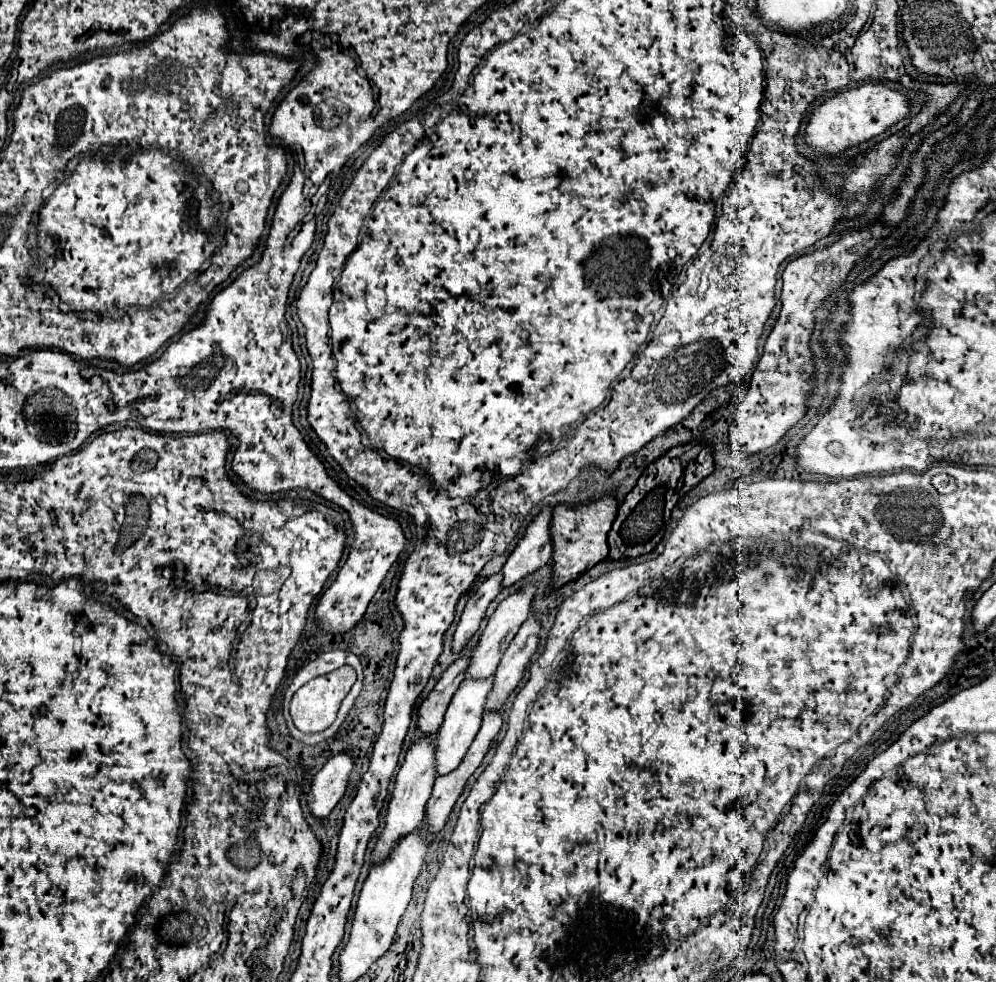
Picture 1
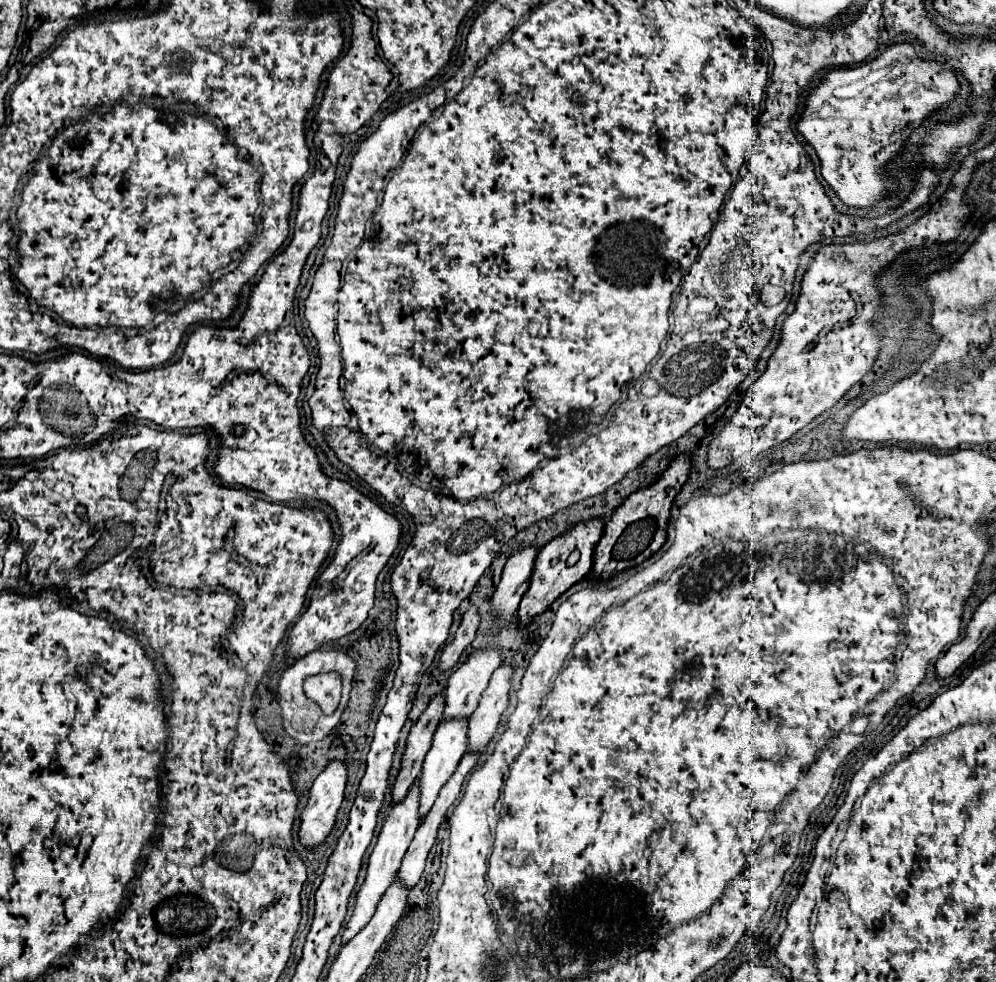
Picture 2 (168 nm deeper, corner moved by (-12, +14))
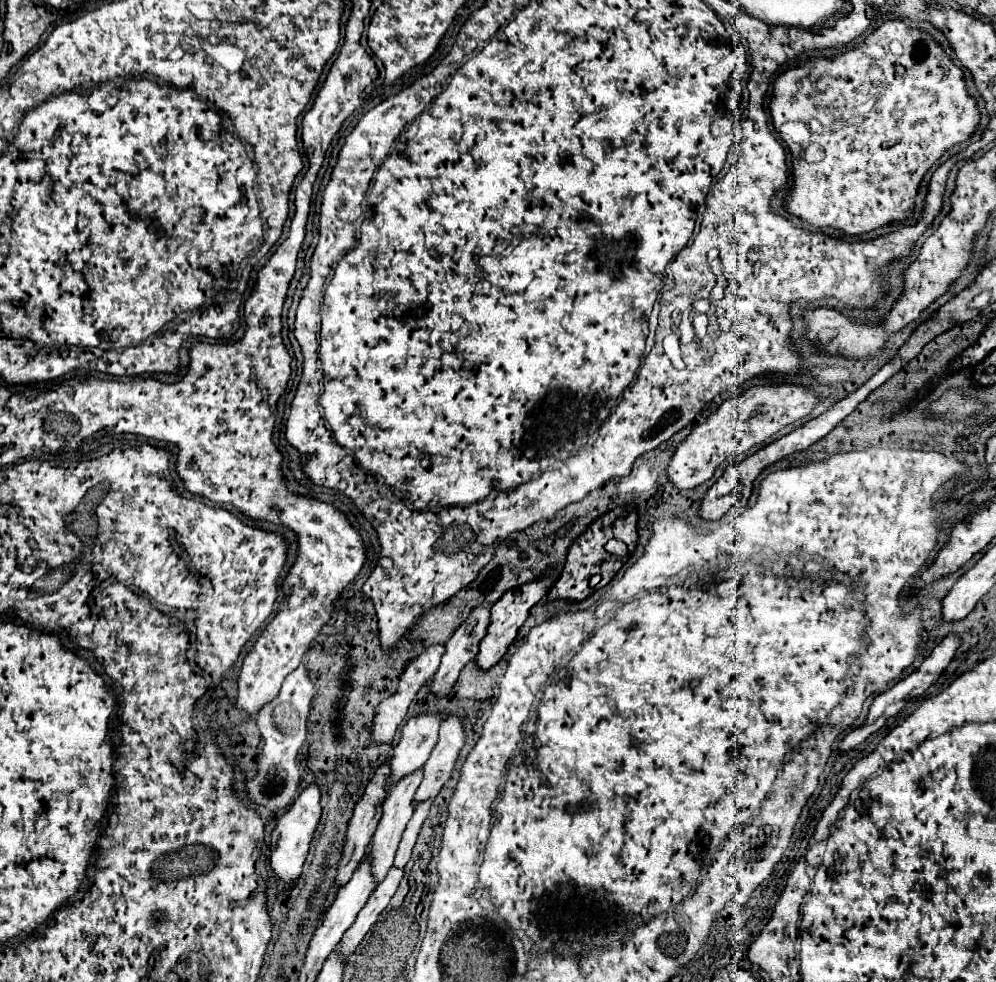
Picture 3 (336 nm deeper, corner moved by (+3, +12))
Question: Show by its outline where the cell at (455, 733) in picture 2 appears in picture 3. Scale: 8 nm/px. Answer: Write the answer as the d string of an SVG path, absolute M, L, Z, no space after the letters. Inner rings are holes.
M422 768L414 770L412 774L406 774L402 780L398 780L398 784L392 786L388 798L386 798L384 804L382 804L382 810L384 810L384 812L382 812L382 820L380 820L378 830L374 832L372 842L370 842L370 846L368 846L368 854L372 856L372 870L374 870L374 874L376 874L376 882L382 882L382 880L384 880L388 868L390 868L392 862L394 862L394 856L396 856L400 838L402 838L402 834L404 834L404 828L408 826L408 822L410 822L410 818L412 818L412 814L414 814L414 794L416 794L416 790L418 790L422 778L424 778Z

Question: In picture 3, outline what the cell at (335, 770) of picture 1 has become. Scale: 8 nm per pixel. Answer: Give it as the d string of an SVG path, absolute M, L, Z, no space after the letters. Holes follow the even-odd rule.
M310 784L300 792L300 796L294 800L294 804L280 816L274 832L272 832L272 842L270 842L270 866L276 872L280 880L284 880L286 886L292 886L292 882L300 876L302 864L308 856L308 848L312 842L312 836L318 828L320 816L322 816L322 806L320 806L320 786Z

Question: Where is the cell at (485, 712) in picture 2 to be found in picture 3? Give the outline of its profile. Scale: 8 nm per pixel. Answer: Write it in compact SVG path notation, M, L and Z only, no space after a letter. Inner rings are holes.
M450 714L440 726L440 740L424 764L424 782L416 790L414 804L434 798L450 778L454 762L464 746L464 722L458 714Z

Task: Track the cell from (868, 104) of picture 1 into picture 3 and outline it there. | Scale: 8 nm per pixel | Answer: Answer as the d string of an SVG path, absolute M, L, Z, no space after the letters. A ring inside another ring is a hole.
M900 20L884 22L870 36L866 36L866 40L860 46L856 46L854 50L838 54L836 58L812 58L812 60L802 62L798 68L790 68L784 74L780 74L776 84L774 84L774 98L770 102L770 114L772 114L772 122L774 122L774 128L776 128L778 136L786 142L786 146L792 154L794 186L788 194L788 212L812 222L814 226L840 228L848 236L856 236L856 234L864 234L864 232L882 228L892 220L906 220L908 214L914 208L914 196L916 196L916 190L918 190L926 170L944 154L944 150L964 142L980 122L976 102L966 92L966 86L964 86L964 80L962 80L962 70L952 64L948 54L944 54L944 50L932 40L932 36L928 36L920 30L908 28ZM852 118L862 118L862 124L860 126L846 126L846 128L836 130L836 132L830 130L832 122L852 120Z

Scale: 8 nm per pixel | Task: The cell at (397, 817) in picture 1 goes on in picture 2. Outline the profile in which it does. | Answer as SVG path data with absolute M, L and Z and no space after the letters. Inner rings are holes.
M413 784L411 790L409 790L409 794L405 796L405 800L399 802L399 804L395 804L395 806L391 808L389 816L385 818L385 824L383 824L383 828L381 828L381 834L379 834L379 838L377 838L377 844L375 844L375 848L373 848L373 852L371 852L371 856L369 856L367 876L365 876L365 882L361 884L361 888L359 888L359 892L357 892L353 914L351 914L347 926L345 926L343 934L341 934L341 946L345 946L347 940L351 940L351 938L371 920L371 916L373 916L373 912L375 912L381 896L385 894L385 890L387 890L387 888L391 886L391 882L395 880L395 874L397 874L397 870L399 870L399 866L401 866L401 858L403 858L403 854L407 852L407 848L409 848L409 844L411 844L411 840L413 840L413 836L415 836L415 830L419 828L417 808L419 808L419 788L417 788L417 784Z

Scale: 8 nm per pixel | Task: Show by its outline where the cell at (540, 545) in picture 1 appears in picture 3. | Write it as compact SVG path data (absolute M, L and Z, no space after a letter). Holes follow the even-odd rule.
M480 604L480 606L472 608L466 622L462 626L458 626L454 636L446 642L444 660L432 678L432 692L436 696L450 694L460 670L470 660L476 658L480 640L486 636L488 624L490 624L490 606Z

